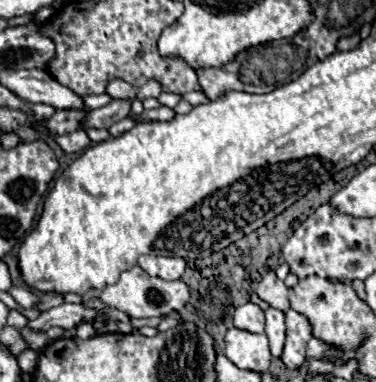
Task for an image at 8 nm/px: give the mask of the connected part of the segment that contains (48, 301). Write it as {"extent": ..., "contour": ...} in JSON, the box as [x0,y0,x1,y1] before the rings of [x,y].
{"extent":[36,293,64,311],"contour":[[[44,293],[44,295],[40,295],[38,299],[40,299],[40,301],[36,303],[36,309],[38,309],[38,311],[48,311],[48,309],[64,303],[62,295],[58,295],[58,293]]]}

